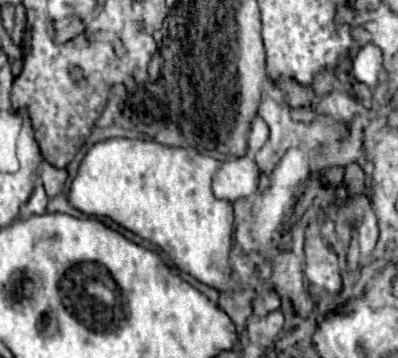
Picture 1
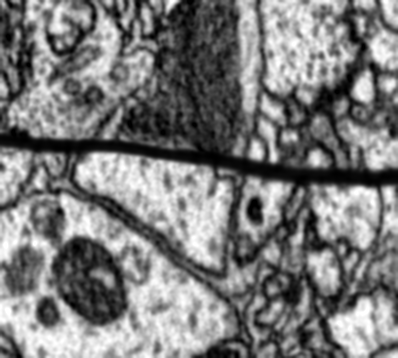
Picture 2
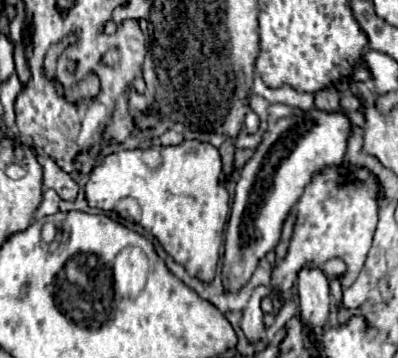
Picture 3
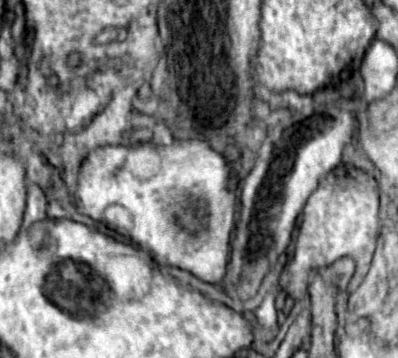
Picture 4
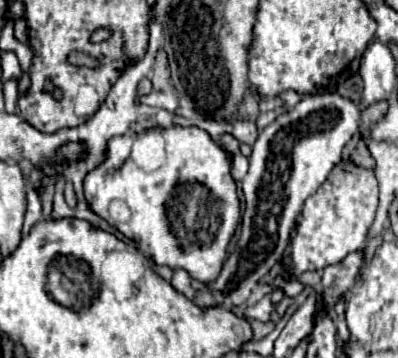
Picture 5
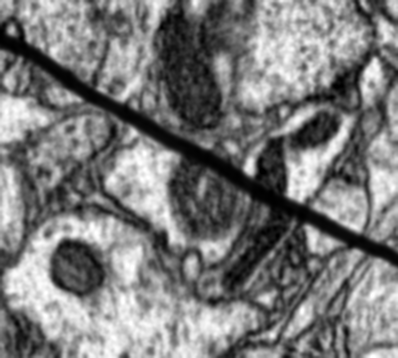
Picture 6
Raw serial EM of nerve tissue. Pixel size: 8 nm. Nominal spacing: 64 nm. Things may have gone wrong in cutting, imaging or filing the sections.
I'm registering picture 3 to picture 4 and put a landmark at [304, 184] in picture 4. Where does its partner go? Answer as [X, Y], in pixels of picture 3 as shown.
[301, 178]

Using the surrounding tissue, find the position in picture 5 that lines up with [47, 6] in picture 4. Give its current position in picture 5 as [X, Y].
[47, 7]

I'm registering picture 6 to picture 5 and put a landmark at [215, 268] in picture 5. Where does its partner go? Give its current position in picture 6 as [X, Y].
[227, 249]

